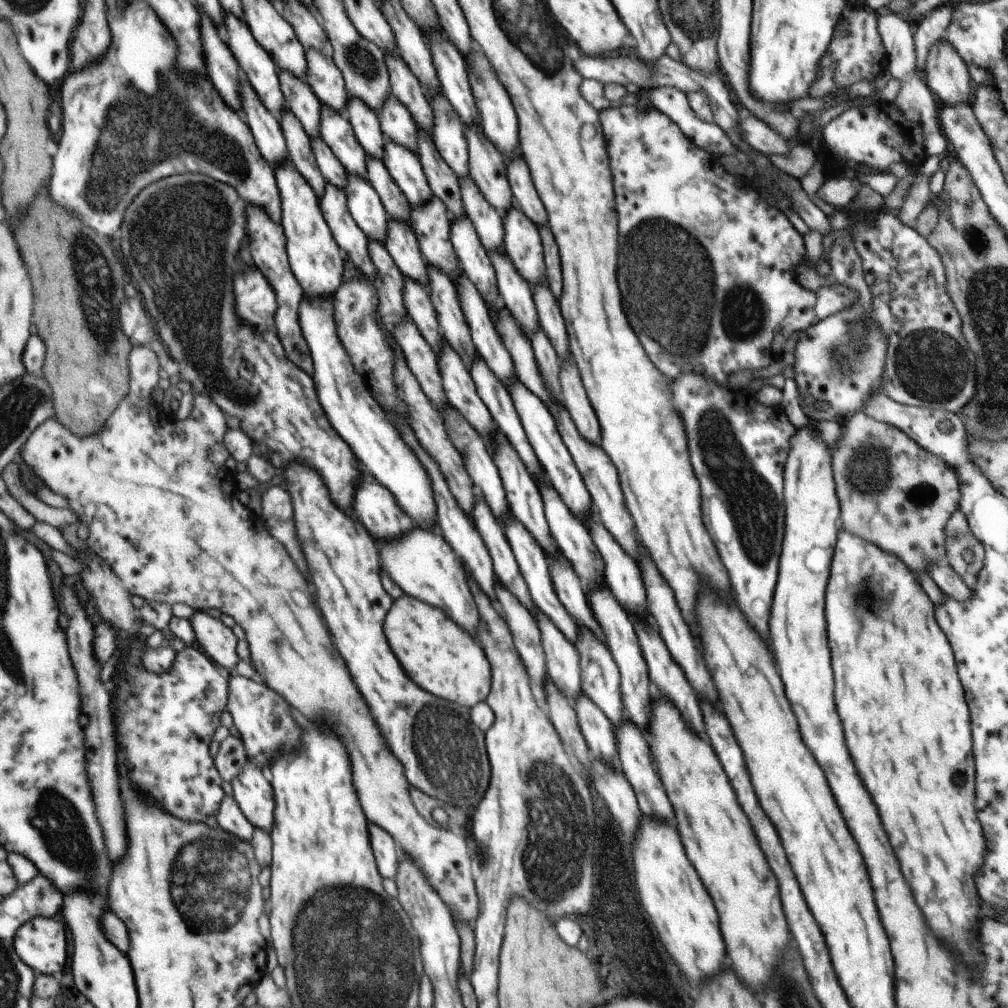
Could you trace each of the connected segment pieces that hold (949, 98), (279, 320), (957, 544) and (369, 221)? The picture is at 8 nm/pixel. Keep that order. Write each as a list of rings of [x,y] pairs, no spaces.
[[[943,39],[933,42],[921,76],[939,105],[966,103],[970,76],[952,44]]]
[[[249,203],[246,213],[248,214],[246,246],[250,260],[266,274],[276,293],[279,292],[279,314],[275,314],[277,337],[285,348],[285,356],[291,362],[299,364],[299,368],[303,368],[307,374],[313,376],[315,368],[313,368],[311,350],[307,346],[303,332],[301,332],[301,308],[306,292],[290,265],[286,230],[282,223],[275,221],[261,205]]]
[[[961,510],[951,513],[944,526],[945,562],[973,590],[978,572],[982,570],[984,550],[971,534]]]
[[[348,173],[346,193],[349,210],[365,236],[383,242],[389,218],[366,177]]]

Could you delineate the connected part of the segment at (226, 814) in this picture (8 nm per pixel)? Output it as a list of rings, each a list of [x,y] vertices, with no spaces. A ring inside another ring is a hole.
[[[226,796],[215,817],[223,830],[233,833],[235,837],[243,839],[245,842],[252,842],[256,828],[243,814],[239,803],[234,798]]]

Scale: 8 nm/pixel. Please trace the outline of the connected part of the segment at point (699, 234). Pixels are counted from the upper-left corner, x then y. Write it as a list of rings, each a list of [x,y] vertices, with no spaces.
[[[621,105],[618,108],[603,109],[603,136],[607,136],[607,144],[611,144],[611,172],[615,172],[615,204],[619,204],[619,288],[623,288],[623,304],[627,304],[627,316],[631,316],[631,324],[635,324],[635,332],[639,332],[639,340],[643,340],[643,348],[651,352],[651,360],[659,364],[659,372],[673,378],[683,372],[701,373],[719,385],[726,384],[727,375],[736,370],[757,370],[781,360],[783,344],[795,330],[803,330],[811,324],[817,324],[821,318],[834,315],[841,309],[850,307],[855,302],[856,292],[841,285],[823,287],[818,291],[803,288],[795,280],[794,271],[799,265],[805,250],[801,236],[793,230],[787,218],[775,207],[761,200],[761,196],[747,186],[745,182],[729,176],[723,176],[721,186],[703,178],[703,170],[721,168],[711,151],[703,152],[693,141],[666,115],[651,107],[640,109],[637,105]]]

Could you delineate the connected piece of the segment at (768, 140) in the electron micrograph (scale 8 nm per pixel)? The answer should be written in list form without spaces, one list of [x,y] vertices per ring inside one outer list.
[[[747,116],[743,122],[739,122],[739,132],[743,136],[743,140],[747,140],[747,144],[751,148],[757,148],[763,154],[787,154],[789,152],[789,144],[779,138],[771,128],[767,128],[763,122],[759,122],[753,116]]]

